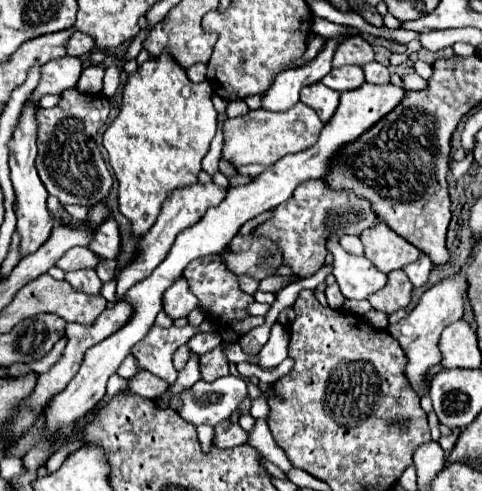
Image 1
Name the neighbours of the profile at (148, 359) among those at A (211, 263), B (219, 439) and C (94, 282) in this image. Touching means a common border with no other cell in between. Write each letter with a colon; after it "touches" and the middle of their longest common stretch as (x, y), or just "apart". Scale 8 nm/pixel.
A: touches (213, 319)
B: apart
C: apart

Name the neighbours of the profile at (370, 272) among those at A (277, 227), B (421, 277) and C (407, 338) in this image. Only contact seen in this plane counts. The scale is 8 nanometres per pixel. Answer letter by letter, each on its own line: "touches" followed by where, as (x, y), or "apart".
A: touches (326, 243)
B: apart
C: apart

